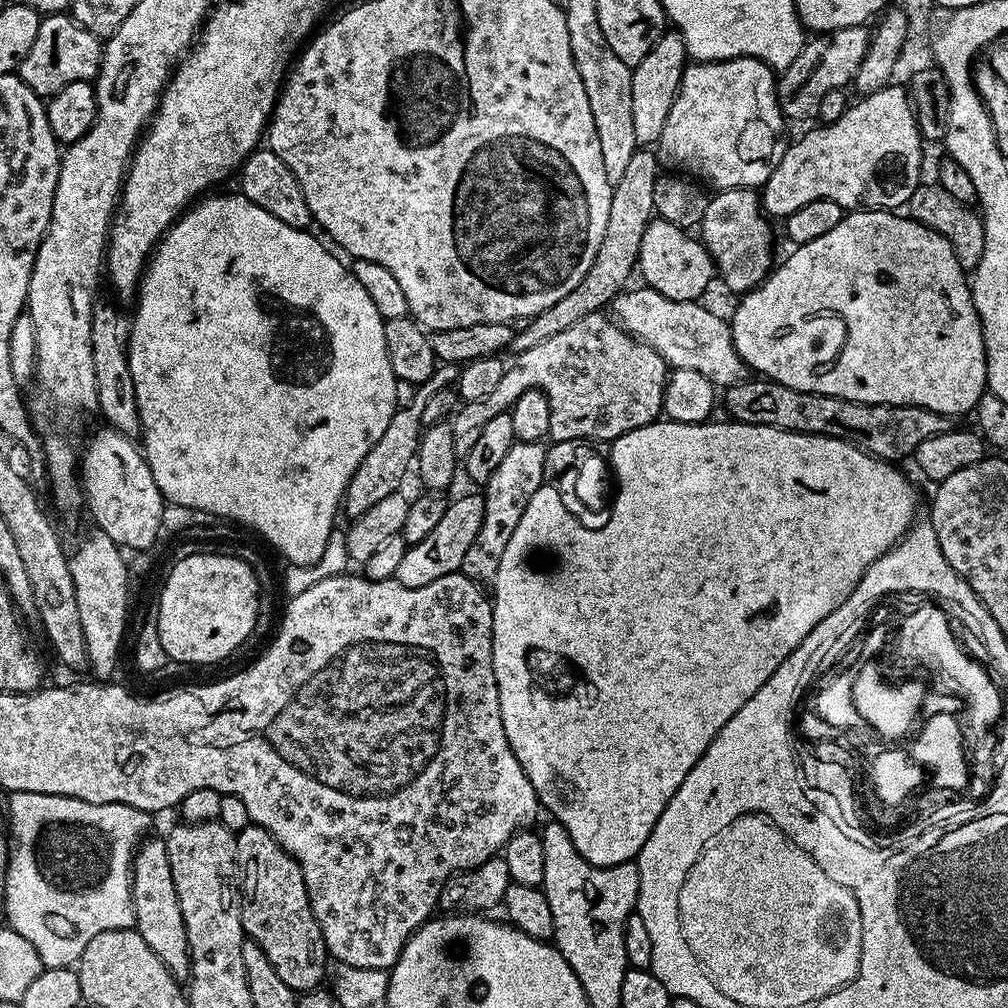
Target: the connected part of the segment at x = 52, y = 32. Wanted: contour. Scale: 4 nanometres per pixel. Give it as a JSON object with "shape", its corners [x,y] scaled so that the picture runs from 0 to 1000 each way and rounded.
{"shape":[[[48,14],[40,21],[38,38],[34,38],[30,54],[22,58],[18,74],[30,89],[34,89],[34,93],[47,97],[58,93],[62,85],[69,85],[69,81],[94,80],[102,53],[100,37],[89,34],[89,30],[81,27],[70,15]]]}

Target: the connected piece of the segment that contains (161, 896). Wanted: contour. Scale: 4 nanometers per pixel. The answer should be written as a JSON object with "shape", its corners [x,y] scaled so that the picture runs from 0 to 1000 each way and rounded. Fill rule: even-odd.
{"shape":[[[144,832],[131,850],[131,894],[135,907],[133,920],[141,927],[145,938],[149,938],[149,942],[153,942],[157,950],[161,950],[163,957],[176,972],[186,973],[190,963],[190,949],[187,946],[185,919],[177,887],[173,883],[167,839],[162,832]]]}

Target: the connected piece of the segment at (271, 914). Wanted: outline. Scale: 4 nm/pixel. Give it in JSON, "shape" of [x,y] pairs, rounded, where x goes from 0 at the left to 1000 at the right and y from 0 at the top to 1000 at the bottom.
{"shape":[[[249,815],[234,829],[234,844],[240,847],[238,902],[243,930],[260,938],[264,950],[268,950],[272,957],[276,970],[280,970],[280,974],[284,974],[284,978],[288,978],[295,986],[305,986],[316,981],[320,972],[322,975],[327,949],[325,939],[321,938],[319,923],[312,911],[312,903],[296,855],[264,822]]]}

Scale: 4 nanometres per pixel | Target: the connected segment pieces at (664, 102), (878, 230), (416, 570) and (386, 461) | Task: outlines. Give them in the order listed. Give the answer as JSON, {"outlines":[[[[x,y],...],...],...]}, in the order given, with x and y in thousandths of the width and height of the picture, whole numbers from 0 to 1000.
{"outlines":[[[[670,30],[660,31],[651,45],[627,67],[625,81],[625,105],[629,108],[629,137],[632,144],[651,145],[657,137],[657,129],[665,117],[665,105],[669,105],[675,91],[675,78],[685,57],[679,39]]],[[[845,208],[815,236],[800,240],[785,247],[787,250],[778,258],[778,263],[771,265],[753,286],[747,286],[737,295],[738,298],[724,313],[726,338],[730,350],[737,355],[739,362],[747,370],[776,383],[788,387],[807,389],[810,392],[823,392],[827,395],[841,396],[843,399],[857,401],[905,401],[927,408],[936,415],[956,413],[965,408],[968,400],[975,395],[980,383],[980,356],[976,342],[976,328],[972,322],[972,313],[964,299],[964,288],[958,267],[950,260],[942,240],[927,227],[920,226],[910,218],[888,209]]],[[[479,491],[456,492],[452,497],[449,495],[445,499],[442,510],[438,510],[435,522],[431,522],[431,526],[427,526],[427,530],[423,530],[419,538],[403,544],[391,574],[404,583],[414,583],[427,581],[427,577],[447,567],[455,567],[462,546],[466,543],[466,538],[470,538],[470,533],[474,531],[474,522],[478,522],[479,509]]],[[[394,409],[389,413],[386,423],[375,438],[367,444],[367,447],[356,460],[344,480],[344,486],[339,497],[340,511],[350,516],[367,506],[374,498],[396,487],[407,464],[416,449],[417,434],[419,432],[419,415],[416,410],[400,411]]]]}

